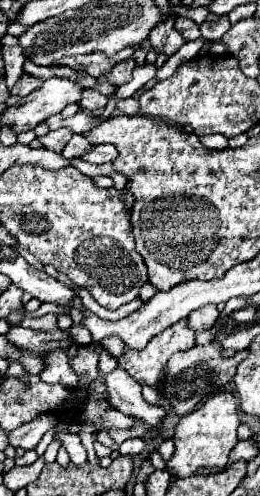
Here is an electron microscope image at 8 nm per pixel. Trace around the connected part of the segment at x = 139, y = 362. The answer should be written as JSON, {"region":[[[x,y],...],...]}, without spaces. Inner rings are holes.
{"region":[[[186,319],[170,325],[166,331],[150,339],[146,349],[134,351],[124,347],[124,353],[116,359],[120,369],[126,369],[140,385],[162,387],[162,371],[172,353],[190,349],[196,345],[196,331],[190,331]]]}

